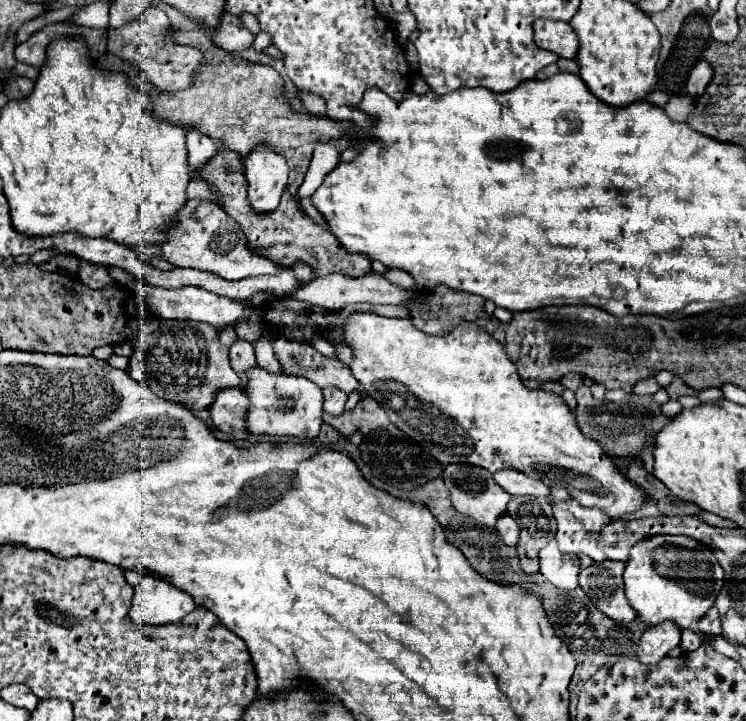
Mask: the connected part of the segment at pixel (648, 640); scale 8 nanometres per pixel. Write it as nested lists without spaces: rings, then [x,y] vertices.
[[[660,623],[658,627],[648,627],[642,633],[636,645],[636,657],[640,663],[652,665],[666,657],[668,651],[678,645],[680,645],[678,627],[674,627],[674,623]]]

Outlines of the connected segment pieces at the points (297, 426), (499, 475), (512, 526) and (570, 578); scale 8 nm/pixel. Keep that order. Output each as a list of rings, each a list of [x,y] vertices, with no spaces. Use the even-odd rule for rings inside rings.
[[[262,367],[248,369],[248,389],[246,397],[250,399],[248,411],[248,429],[254,435],[288,435],[288,437],[318,437],[322,425],[322,389],[302,375],[288,375],[288,373],[268,373]]]
[[[502,469],[494,473],[494,479],[498,479],[498,485],[508,491],[510,495],[534,495],[534,497],[548,497],[552,487],[548,487],[542,481],[530,479],[528,475],[522,475],[514,469]]]
[[[502,515],[502,519],[498,519],[496,531],[500,533],[500,537],[502,537],[502,541],[504,541],[506,547],[516,547],[518,545],[520,527],[516,525],[516,521],[510,515]]]
[[[554,539],[540,551],[540,573],[554,587],[564,589],[564,591],[572,591],[578,587],[580,563],[578,563],[578,559],[572,559],[568,555],[560,553],[556,539]]]

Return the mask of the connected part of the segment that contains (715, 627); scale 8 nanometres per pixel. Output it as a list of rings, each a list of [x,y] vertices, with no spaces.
[[[712,607],[696,625],[698,633],[704,635],[704,637],[716,637],[722,633],[722,625],[720,625],[720,615],[718,615],[718,609]]]

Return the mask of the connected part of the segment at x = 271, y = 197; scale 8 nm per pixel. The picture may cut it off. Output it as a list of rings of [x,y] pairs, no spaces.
[[[258,147],[246,157],[246,181],[248,181],[248,203],[254,213],[272,213],[284,187],[288,183],[288,165],[282,155],[270,151],[270,147]]]

